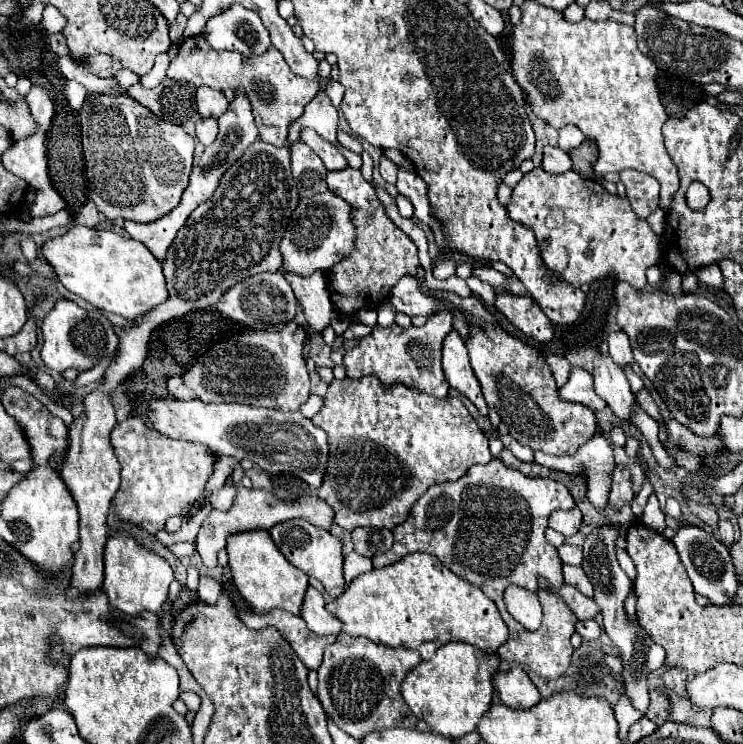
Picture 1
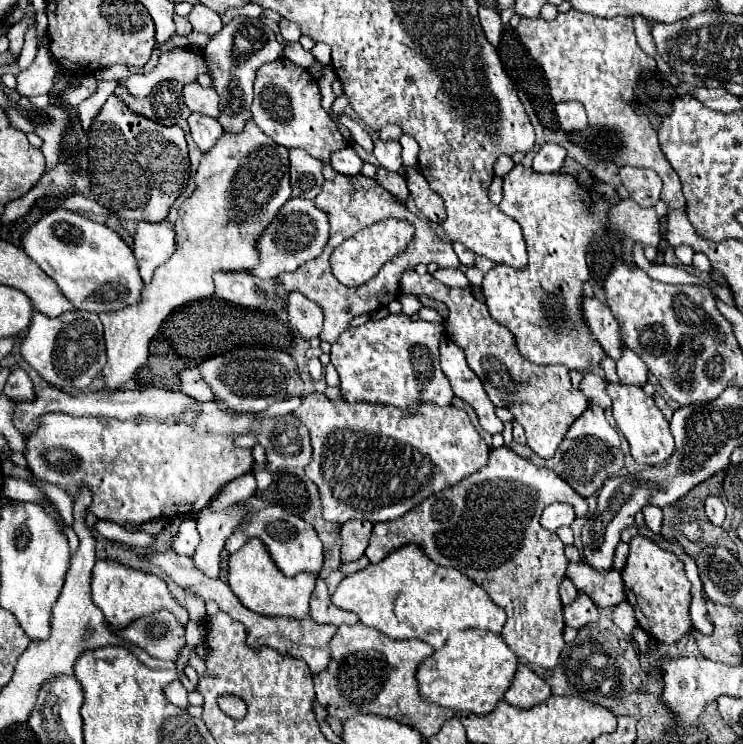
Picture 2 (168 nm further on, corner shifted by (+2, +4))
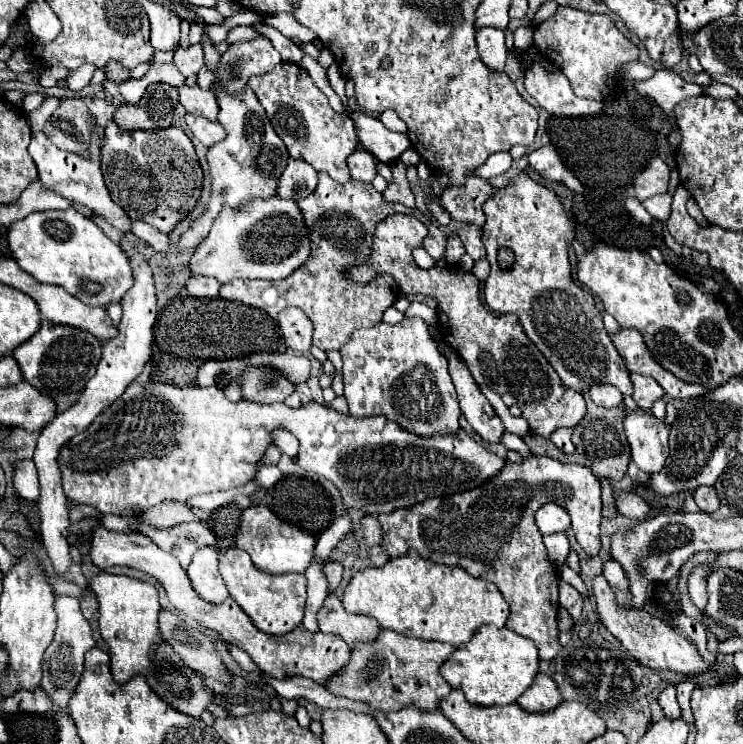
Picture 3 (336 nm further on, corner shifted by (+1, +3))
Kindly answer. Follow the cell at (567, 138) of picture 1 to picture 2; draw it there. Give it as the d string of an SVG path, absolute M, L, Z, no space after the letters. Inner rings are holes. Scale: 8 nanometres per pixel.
M562 102L562 104L558 104L556 106L556 116L558 116L562 132L566 132L566 134L580 132L580 130L584 130L588 126L586 112L584 112L582 104L578 104L578 102Z

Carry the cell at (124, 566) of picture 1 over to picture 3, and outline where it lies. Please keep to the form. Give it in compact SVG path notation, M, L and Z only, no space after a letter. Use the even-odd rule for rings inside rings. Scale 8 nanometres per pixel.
M99 573L91 585L99 601L99 631L109 645L111 673L115 683L127 683L135 675L143 675L149 687L173 709L199 717L213 703L213 691L191 669L181 663L181 657L161 639L159 631L159 599L153 585L129 579L125 575Z

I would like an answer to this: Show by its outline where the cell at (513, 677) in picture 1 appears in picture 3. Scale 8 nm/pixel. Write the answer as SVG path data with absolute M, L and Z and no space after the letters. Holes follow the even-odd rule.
M539 673L537 681L517 699L517 703L525 711L531 711L531 713L541 713L541 711L555 709L561 701L563 699L561 699L561 693L559 693L557 685L545 673Z

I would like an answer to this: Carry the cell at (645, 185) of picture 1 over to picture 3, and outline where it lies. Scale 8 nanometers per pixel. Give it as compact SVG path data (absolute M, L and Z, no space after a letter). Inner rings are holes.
M655 157L647 165L647 169L633 181L633 189L635 189L637 199L645 201L645 199L649 199L653 195L665 193L667 183L669 183L669 167L665 165L663 159Z

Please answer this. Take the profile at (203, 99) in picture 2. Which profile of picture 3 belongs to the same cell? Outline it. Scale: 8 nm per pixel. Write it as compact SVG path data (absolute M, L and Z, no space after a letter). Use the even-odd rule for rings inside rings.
M181 85L177 87L179 91L179 103L187 109L187 113L191 115L199 115L199 117L205 117L205 119L217 119L217 113L219 113L219 105L217 105L217 99L213 95L213 91L205 91L197 85L193 87L187 87L187 85Z

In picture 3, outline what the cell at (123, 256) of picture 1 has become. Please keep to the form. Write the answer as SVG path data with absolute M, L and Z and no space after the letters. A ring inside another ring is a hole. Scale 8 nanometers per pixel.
M73 207L29 213L9 227L7 243L25 273L41 283L65 287L67 293L87 305L107 307L109 303L119 303L133 285L131 265L123 249Z

